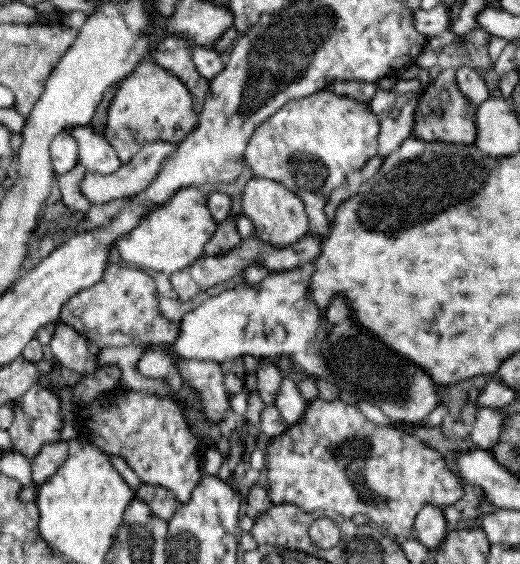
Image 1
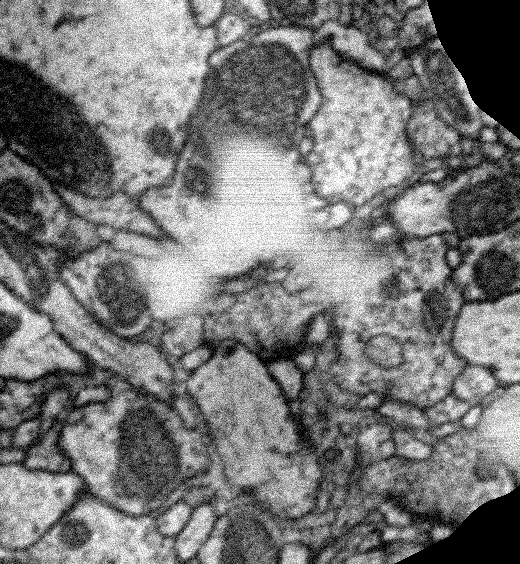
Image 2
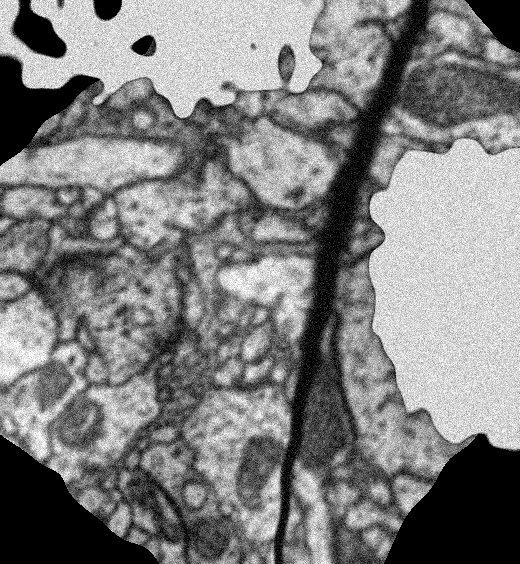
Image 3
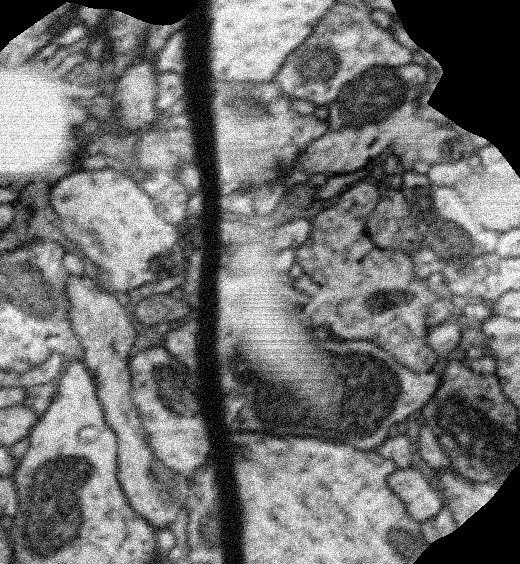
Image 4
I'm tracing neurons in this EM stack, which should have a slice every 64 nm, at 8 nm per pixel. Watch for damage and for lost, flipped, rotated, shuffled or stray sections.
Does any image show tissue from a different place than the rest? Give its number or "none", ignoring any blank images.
none

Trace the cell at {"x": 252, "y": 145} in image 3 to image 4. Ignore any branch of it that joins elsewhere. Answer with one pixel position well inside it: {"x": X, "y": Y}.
{"x": 104, "y": 213}

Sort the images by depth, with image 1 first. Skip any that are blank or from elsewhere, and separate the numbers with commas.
1, 3, 4, 2

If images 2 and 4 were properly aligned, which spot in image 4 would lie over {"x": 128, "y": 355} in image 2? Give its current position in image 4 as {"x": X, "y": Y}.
{"x": 113, "y": 350}

